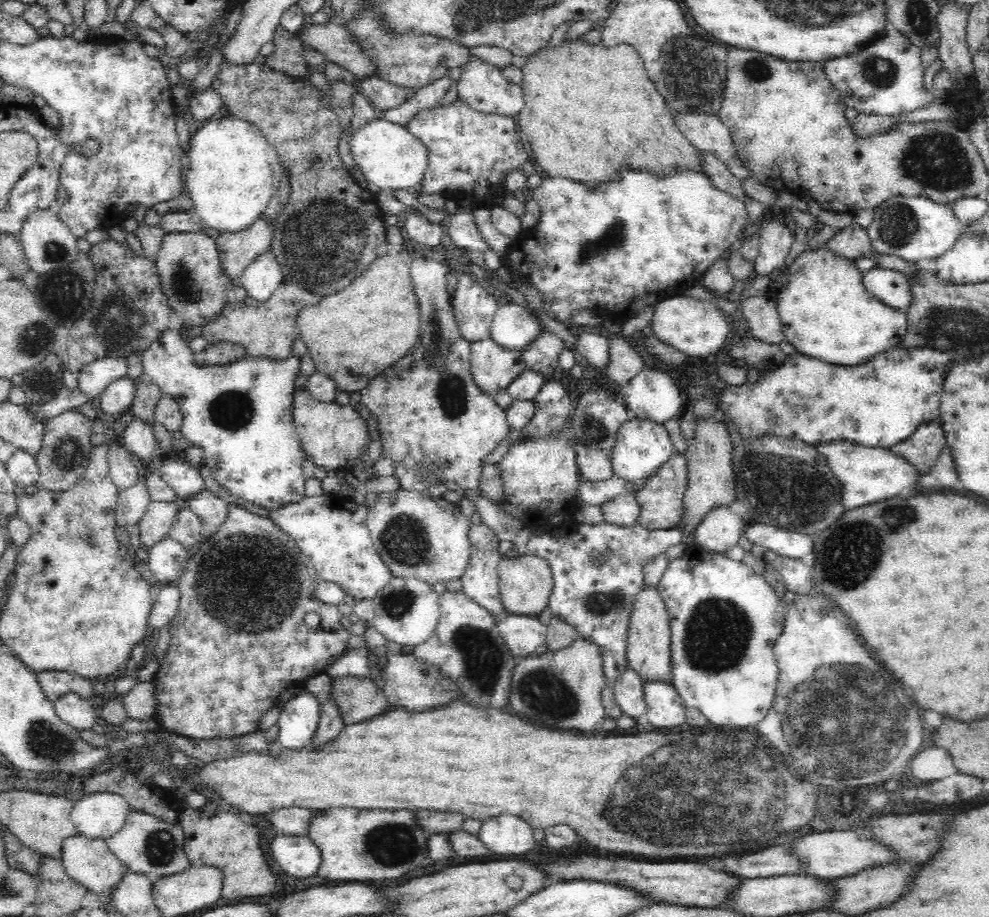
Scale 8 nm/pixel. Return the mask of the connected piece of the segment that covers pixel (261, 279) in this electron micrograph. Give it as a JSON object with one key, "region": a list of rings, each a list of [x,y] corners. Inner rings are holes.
{"region":[[[270,251],[256,257],[244,269],[238,281],[245,288],[247,296],[256,302],[266,302],[282,282],[281,266]]]}

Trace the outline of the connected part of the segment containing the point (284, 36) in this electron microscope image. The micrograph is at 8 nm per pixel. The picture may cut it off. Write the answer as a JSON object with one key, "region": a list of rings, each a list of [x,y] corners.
{"region":[[[276,26],[272,44],[276,44],[274,54],[270,54],[264,64],[275,73],[292,76],[296,80],[308,80],[310,70],[302,57],[303,44],[298,33],[288,32],[282,26]]]}

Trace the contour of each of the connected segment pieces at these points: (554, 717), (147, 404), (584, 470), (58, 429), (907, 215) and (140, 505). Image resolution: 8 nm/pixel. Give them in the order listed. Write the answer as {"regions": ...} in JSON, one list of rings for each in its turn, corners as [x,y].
{"regions":[[[[579,635],[564,650],[552,652],[548,649],[538,656],[524,657],[513,671],[509,702],[522,721],[554,732],[588,732],[598,728],[605,718],[601,694],[609,683],[596,643]]],[[[142,372],[135,380],[135,393],[131,402],[132,416],[144,420],[153,426],[156,423],[156,403],[160,400],[162,393],[160,387]]],[[[574,437],[574,457],[577,458],[578,474],[586,481],[601,481],[613,475],[611,457],[604,451],[583,446]]],[[[66,411],[44,423],[42,448],[35,460],[38,463],[39,477],[35,485],[39,489],[55,491],[68,490],[84,474],[93,445],[90,443],[93,422],[80,412]]],[[[894,196],[876,207],[872,223],[865,228],[870,237],[871,246],[880,254],[899,256],[914,264],[922,258],[942,256],[958,241],[958,236],[967,231],[956,218],[950,205],[942,205],[928,198]]],[[[142,474],[136,484],[118,491],[115,512],[117,525],[127,528],[132,524],[138,524],[139,520],[146,514],[146,509],[151,501],[146,477]]]]}

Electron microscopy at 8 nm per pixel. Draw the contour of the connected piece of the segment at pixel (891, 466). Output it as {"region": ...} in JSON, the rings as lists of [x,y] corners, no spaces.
{"region":[[[832,441],[827,445],[816,445],[816,448],[825,456],[834,477],[842,483],[842,505],[846,506],[846,510],[892,498],[908,486],[915,488],[921,476],[913,463],[888,449],[868,448],[848,441]]]}

